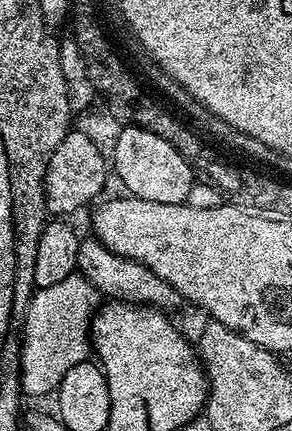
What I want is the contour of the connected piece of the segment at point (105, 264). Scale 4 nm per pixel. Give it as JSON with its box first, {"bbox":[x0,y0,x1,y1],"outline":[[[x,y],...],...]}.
{"bbox":[77,239,180,310],"outline":[[[80,239],[77,268],[91,284],[99,289],[104,297],[129,304],[142,304],[156,310],[172,310],[171,308],[175,310],[180,307],[179,291],[173,286],[169,286],[169,282],[165,282],[165,278],[157,278],[157,274],[153,274],[153,270],[149,270],[141,262],[130,260],[109,250],[100,240]]]}

